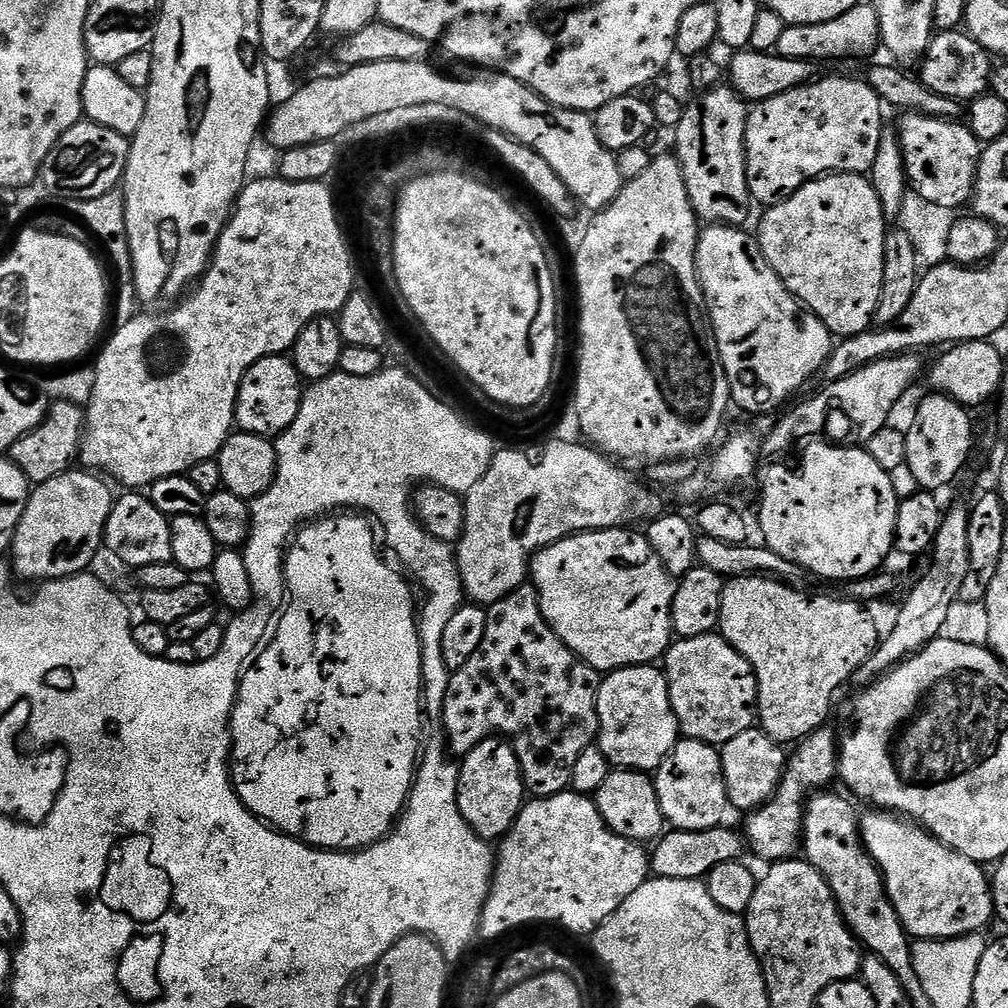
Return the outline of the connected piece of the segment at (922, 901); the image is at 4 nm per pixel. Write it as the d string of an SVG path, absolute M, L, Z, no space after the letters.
M868 810L860 816L860 837L864 839L864 848L880 867L884 889L888 891L890 902L909 937L916 940L952 940L956 936L980 932L994 920L992 886L985 869L937 840L921 825L888 810Z

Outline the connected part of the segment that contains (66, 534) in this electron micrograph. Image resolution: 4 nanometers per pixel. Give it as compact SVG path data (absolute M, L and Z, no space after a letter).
M69 470L50 482L33 487L28 505L16 527L10 549L11 567L15 575L31 582L64 580L67 576L81 575L92 564L96 551L104 544L106 522L112 513L114 495L108 489L109 481L91 470Z

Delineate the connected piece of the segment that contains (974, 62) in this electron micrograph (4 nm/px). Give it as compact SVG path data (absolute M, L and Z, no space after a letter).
M964 30L937 31L919 65L918 79L930 90L951 100L971 102L989 91L992 82L993 57Z

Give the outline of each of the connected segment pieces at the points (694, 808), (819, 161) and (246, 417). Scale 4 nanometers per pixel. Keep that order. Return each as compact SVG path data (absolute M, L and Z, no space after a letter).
M681 739L656 769L654 779L662 814L673 829L710 830L725 823L724 811L730 808L728 791L724 785L720 753L713 745Z
M828 76L759 101L748 113L744 161L748 189L757 205L779 204L803 184L829 174L871 173L878 142L886 131L885 105L867 79Z
M287 355L262 358L246 370L240 383L236 399L235 427L239 431L249 432L255 436L265 438L280 436L288 429L290 422L298 418L300 399L304 394L301 374Z

